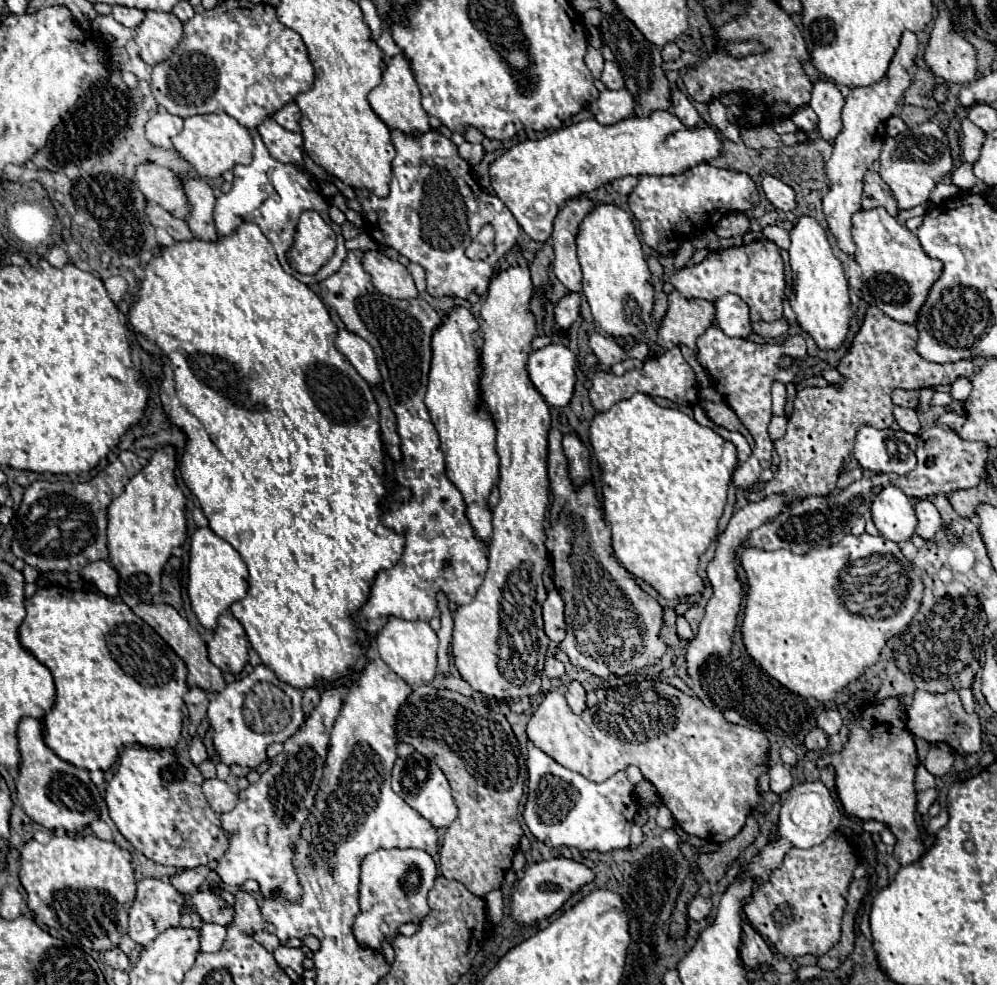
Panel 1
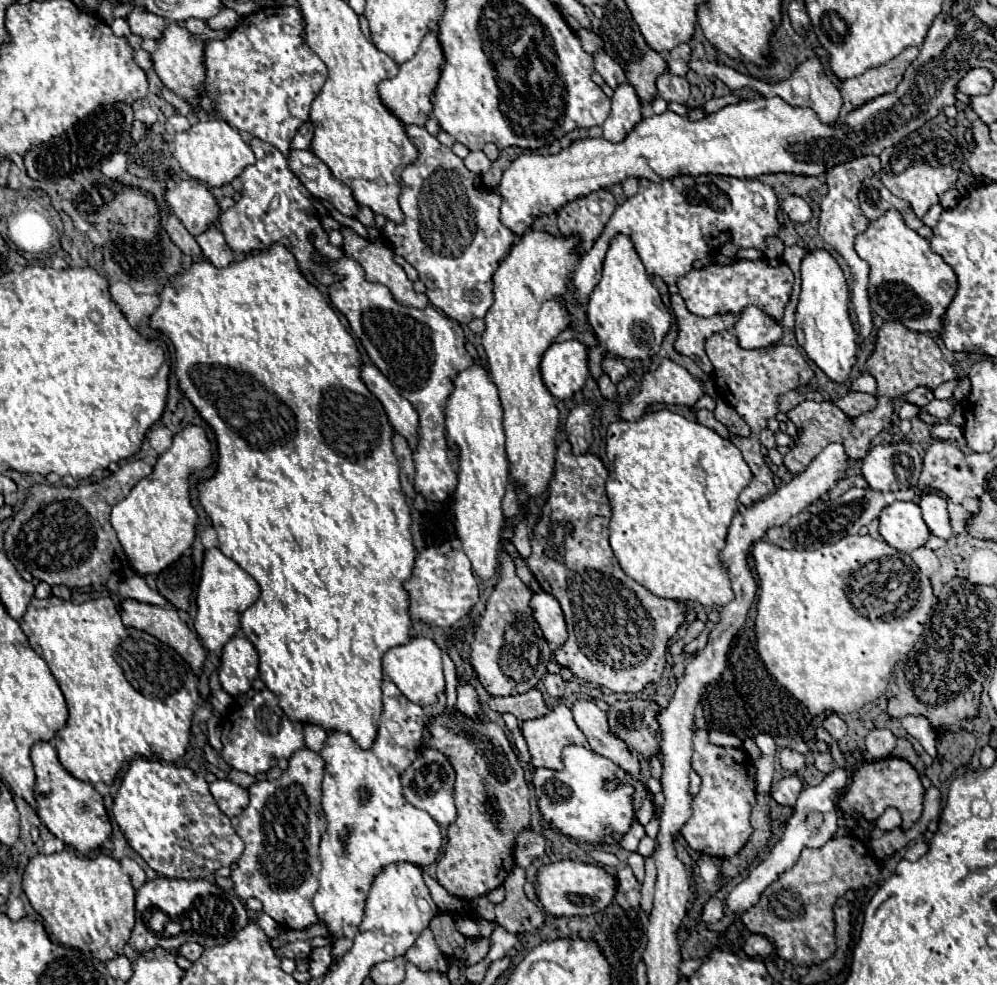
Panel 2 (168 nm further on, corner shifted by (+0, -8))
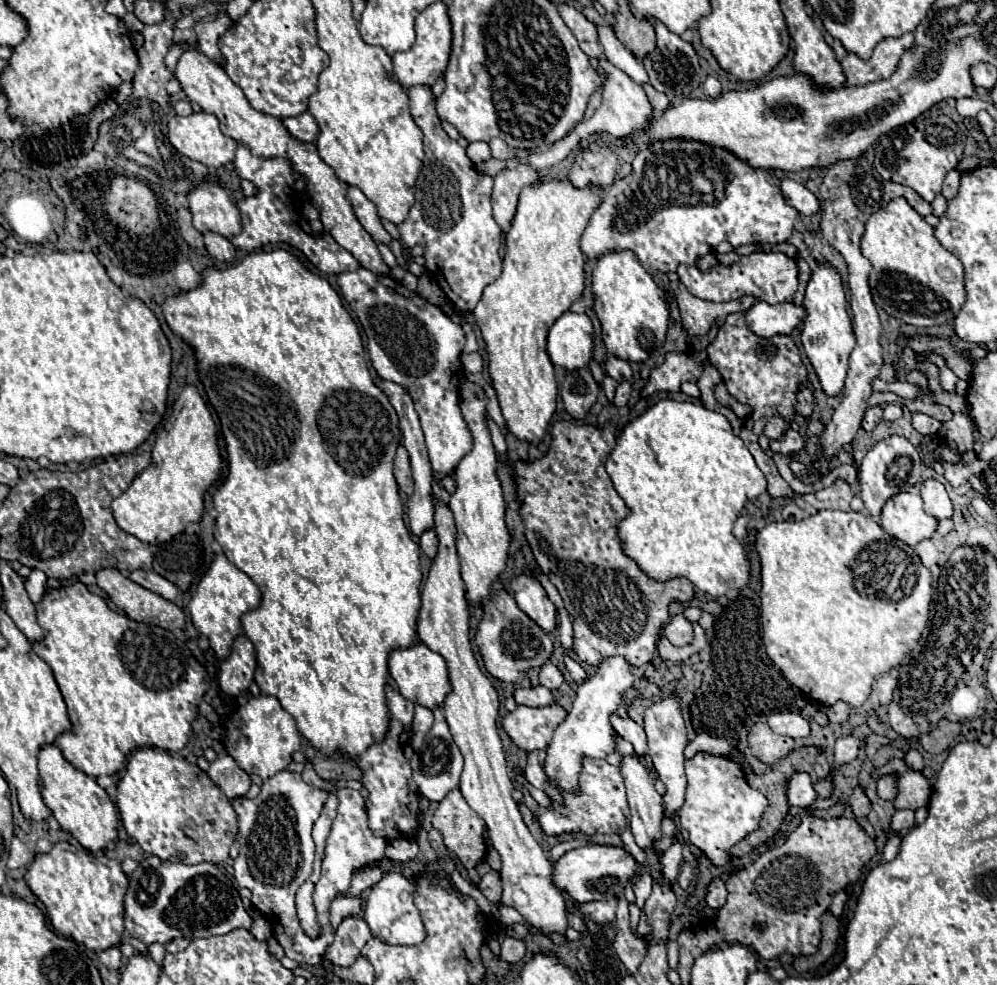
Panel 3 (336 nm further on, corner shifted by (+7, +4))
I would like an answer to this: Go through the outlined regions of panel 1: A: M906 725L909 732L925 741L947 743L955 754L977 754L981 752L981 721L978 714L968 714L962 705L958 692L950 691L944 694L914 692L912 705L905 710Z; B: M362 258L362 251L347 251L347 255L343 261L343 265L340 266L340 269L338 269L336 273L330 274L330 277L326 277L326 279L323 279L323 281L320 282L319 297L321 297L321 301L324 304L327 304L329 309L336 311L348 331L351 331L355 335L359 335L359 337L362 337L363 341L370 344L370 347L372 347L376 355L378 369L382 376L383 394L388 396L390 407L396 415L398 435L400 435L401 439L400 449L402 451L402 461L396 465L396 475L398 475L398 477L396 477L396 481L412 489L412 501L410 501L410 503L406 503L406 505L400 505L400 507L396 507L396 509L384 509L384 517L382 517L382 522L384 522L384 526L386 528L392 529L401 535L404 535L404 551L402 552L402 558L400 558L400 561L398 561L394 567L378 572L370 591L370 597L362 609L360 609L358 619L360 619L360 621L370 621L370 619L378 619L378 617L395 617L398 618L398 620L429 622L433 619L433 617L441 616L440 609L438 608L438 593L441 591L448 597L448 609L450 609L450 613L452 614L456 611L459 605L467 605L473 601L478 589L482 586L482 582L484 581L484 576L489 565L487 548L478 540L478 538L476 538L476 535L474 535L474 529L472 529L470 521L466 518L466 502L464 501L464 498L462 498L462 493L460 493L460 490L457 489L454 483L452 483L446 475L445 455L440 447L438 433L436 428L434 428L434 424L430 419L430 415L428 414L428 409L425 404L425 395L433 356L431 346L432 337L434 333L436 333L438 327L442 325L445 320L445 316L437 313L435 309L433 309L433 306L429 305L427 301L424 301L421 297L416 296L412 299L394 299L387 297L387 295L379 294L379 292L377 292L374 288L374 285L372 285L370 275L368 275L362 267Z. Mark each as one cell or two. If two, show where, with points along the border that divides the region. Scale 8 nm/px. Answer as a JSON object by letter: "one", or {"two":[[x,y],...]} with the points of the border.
{"A":"one","B":"one"}

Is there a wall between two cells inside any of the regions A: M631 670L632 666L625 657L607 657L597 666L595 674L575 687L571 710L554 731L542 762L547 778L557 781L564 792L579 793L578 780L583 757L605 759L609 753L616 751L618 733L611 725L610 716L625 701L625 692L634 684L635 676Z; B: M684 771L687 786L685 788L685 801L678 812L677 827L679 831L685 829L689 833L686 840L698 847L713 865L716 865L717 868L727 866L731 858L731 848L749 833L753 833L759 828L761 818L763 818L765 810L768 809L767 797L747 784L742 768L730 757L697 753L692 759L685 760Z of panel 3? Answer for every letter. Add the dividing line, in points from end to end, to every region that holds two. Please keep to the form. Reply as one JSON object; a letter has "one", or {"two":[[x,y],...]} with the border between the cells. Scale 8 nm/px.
{"A":"one","B":"one"}

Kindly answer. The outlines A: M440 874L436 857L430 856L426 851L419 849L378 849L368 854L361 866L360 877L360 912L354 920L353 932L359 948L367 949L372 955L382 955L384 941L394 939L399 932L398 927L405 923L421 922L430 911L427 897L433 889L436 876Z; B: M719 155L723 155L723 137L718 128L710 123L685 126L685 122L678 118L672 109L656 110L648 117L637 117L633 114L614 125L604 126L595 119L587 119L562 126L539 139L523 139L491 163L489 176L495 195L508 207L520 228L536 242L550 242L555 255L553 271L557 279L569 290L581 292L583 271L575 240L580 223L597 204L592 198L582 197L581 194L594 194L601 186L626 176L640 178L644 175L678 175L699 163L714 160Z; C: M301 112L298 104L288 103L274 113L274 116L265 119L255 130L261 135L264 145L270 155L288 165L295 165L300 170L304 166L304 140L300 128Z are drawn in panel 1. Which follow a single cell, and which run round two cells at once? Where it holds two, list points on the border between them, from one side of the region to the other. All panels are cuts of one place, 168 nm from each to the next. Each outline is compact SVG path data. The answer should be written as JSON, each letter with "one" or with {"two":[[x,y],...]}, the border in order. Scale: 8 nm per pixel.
{"A":"one","B":{"two":[[580,196],[568,198],[559,207],[552,222],[550,241]]},"C":{"two":[[270,118],[273,118],[283,128],[292,132],[300,132]]}}

